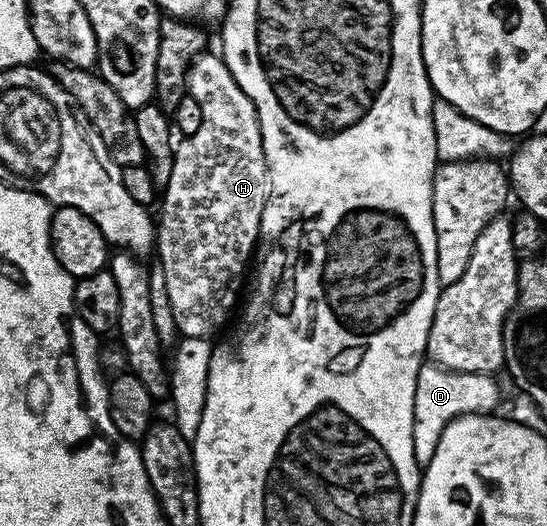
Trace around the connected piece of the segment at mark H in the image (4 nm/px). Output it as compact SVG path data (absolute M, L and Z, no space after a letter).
M209 53L201 54L200 58L195 59L188 69L186 91L187 94L194 97L194 101L198 101L198 105L202 105L202 125L198 125L198 133L187 136L187 138L183 140L184 147L177 146L175 148L172 157L170 181L162 188L162 202L159 204L159 207L161 206L160 219L158 215L158 222L156 223L156 241L154 244L155 254L160 254L158 265L166 277L166 297L170 297L170 309L174 313L176 330L181 336L188 336L190 338L214 336L213 334L215 331L227 321L228 314L230 314L232 310L232 314L237 310L238 296L242 291L242 283L240 287L239 275L243 273L244 266L246 266L246 271L250 260L253 258L254 252L257 250L260 237L260 222L262 221L262 213L266 209L266 201L268 200L268 166L266 165L266 157L264 156L260 122L256 116L254 105L250 101L250 97L246 97L246 93L242 93L238 81L234 81L234 77L230 73L230 69L224 64L223 58L221 58L219 54L208 54Z

